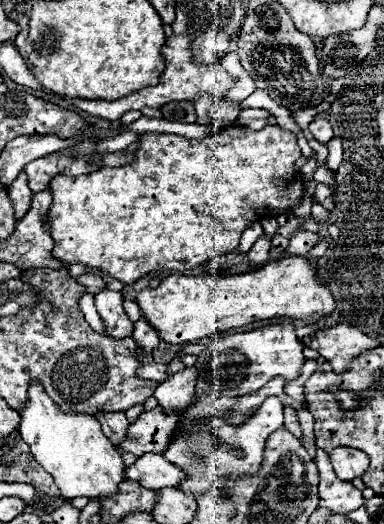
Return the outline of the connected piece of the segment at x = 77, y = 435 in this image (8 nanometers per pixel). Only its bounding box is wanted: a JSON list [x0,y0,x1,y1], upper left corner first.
[20,380,122,498]

